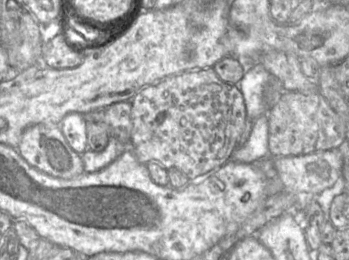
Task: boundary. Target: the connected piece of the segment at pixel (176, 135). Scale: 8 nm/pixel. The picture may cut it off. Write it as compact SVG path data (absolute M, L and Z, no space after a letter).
M213 67L194 69L167 76L160 81L157 81L156 83L148 85L141 89L141 91L139 91L130 102L132 119L130 148L133 150L139 162L147 164L150 161L155 161L161 164L166 169L176 168L187 175L190 180L199 180L200 178L208 177L211 173L214 172L214 170L231 159L233 151L238 146L238 140L244 130L246 122L246 106L243 94L238 88L238 85L222 81Z

